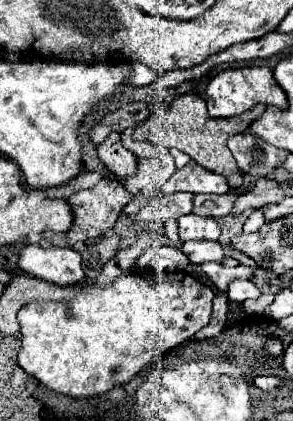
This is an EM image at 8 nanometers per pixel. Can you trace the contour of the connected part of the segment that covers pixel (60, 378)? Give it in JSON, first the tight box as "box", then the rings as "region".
{"box":[18,273,214,399],"region":[[[130,273],[118,277],[106,289],[80,285],[80,295],[72,303],[32,303],[20,311],[22,349],[18,365],[52,391],[78,399],[94,397],[128,383],[146,363],[162,358],[164,353],[192,339],[210,323],[212,299],[214,291],[186,273]]]}

